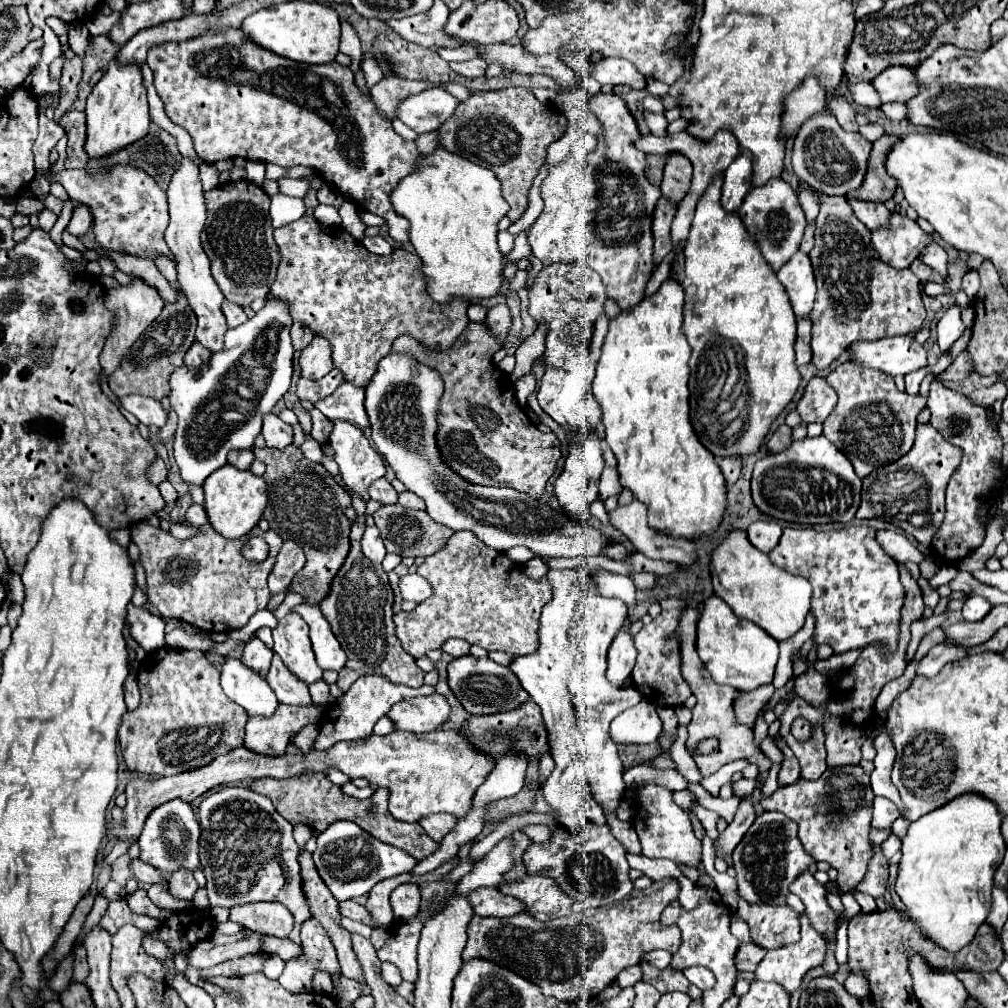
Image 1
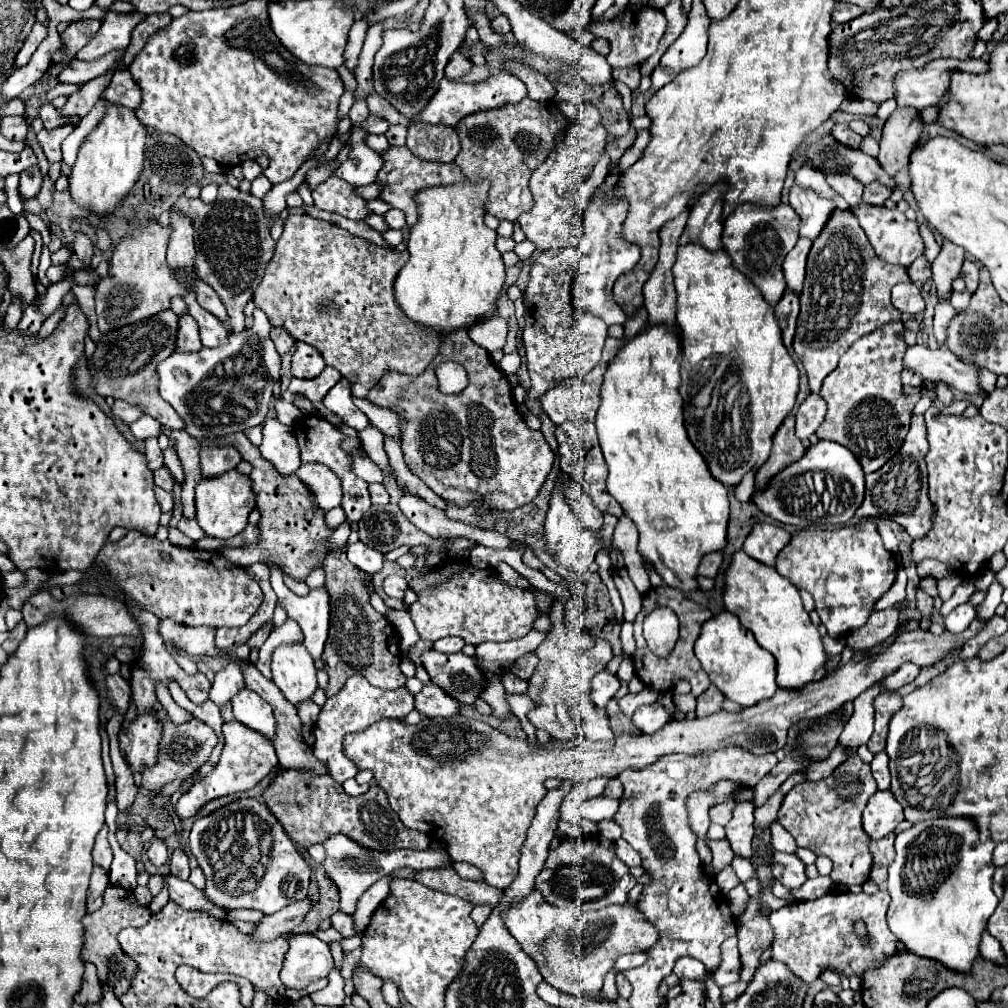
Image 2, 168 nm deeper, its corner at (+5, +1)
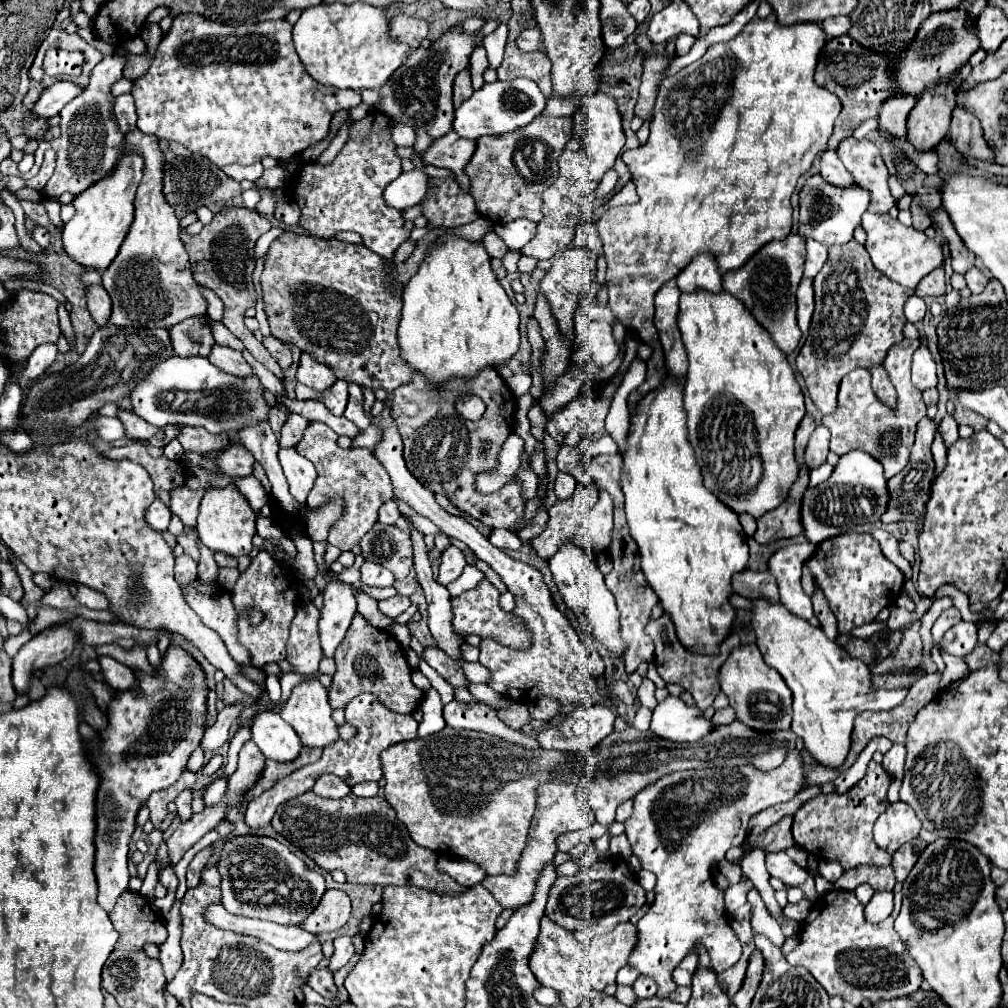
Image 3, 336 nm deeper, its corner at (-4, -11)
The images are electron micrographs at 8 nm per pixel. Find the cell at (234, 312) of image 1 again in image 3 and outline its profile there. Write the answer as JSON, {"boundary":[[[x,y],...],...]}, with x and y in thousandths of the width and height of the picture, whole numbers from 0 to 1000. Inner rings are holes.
{"boundary":[[[133,128],[125,134],[125,144],[143,156],[143,176],[135,191],[135,215],[115,259],[103,269],[103,287],[111,297],[109,318],[115,324],[173,324],[175,320],[204,313],[206,301],[198,281],[190,275],[187,251],[179,239],[179,225],[173,207],[159,191],[163,154],[155,136],[147,136]]]}

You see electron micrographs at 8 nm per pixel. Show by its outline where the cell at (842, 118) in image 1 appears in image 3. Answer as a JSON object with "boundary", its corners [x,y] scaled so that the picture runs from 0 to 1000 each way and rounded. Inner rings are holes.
{"boundary":[[[847,136],[837,138],[831,144],[831,156],[837,162],[837,166],[845,172],[845,176],[863,189],[863,203],[861,209],[865,211],[881,211],[883,205],[889,203],[889,197],[885,195],[881,188],[881,168],[877,164],[873,148],[857,138],[849,140]]]}

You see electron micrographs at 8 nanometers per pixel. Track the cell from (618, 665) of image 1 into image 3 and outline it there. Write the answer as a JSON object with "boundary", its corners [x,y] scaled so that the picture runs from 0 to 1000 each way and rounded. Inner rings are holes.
{"boundary":[[[591,697],[587,701],[573,701],[554,721],[544,721],[534,727],[540,743],[585,747],[609,723],[609,703]]]}

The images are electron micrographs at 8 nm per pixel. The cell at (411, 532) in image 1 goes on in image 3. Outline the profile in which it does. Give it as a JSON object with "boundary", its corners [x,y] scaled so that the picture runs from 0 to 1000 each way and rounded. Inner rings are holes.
{"boundary":[[[373,519],[359,535],[357,535],[359,551],[377,559],[391,568],[393,574],[401,574],[409,563],[411,541],[407,529],[401,529],[393,521]]]}

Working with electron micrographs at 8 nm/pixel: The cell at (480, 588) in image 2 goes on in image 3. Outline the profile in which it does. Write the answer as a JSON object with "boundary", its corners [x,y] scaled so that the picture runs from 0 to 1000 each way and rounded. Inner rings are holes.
{"boundary":[[[482,574],[472,584],[460,586],[458,590],[446,594],[448,610],[450,610],[448,622],[452,630],[456,630],[458,634],[462,634],[462,630],[474,630],[478,634],[490,634],[506,644],[516,644],[516,646],[524,644],[528,640],[528,626],[522,622],[522,618],[516,612],[512,612],[512,608],[498,606],[494,594],[496,594],[496,586]]]}

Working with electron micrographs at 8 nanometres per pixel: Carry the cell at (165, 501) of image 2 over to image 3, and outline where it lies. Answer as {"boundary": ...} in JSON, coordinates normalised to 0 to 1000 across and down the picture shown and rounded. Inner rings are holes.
{"boundary":[[[153,495],[153,499],[147,503],[145,513],[147,513],[147,519],[149,519],[153,525],[165,527],[167,521],[169,521],[171,509],[169,509],[169,503],[167,503],[165,499],[161,499],[159,495]]]}

